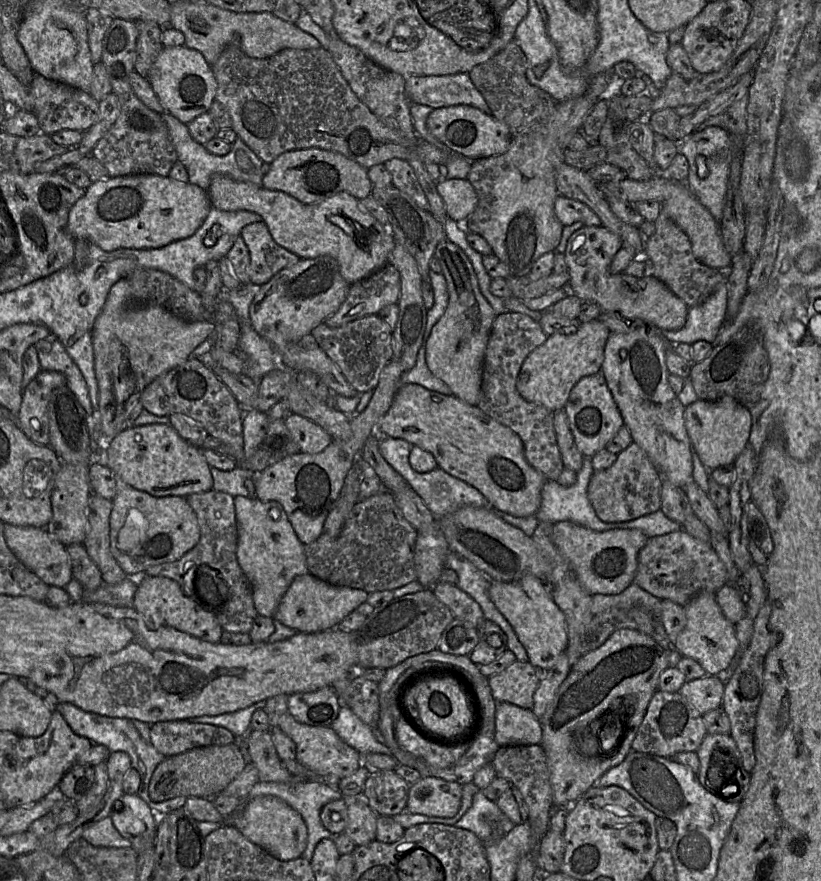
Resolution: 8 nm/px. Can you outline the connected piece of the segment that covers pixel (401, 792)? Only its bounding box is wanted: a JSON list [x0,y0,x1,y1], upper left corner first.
[363,770,410,816]

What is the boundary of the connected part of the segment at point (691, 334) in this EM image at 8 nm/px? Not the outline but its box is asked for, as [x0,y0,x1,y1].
[645,283,727,345]

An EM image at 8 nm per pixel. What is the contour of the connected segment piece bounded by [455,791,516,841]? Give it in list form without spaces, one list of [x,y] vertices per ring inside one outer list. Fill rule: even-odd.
[[[478,791],[473,796],[471,807],[455,825],[458,828],[473,832],[484,841],[493,840],[490,838],[493,832],[490,822],[498,822],[504,834],[507,834],[516,826],[495,802],[489,800],[483,791]]]

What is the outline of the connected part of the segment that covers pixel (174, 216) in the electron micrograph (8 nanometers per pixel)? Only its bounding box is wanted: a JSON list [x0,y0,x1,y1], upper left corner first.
[67,174,212,252]

